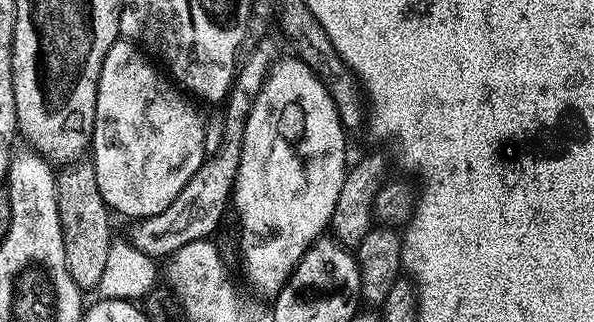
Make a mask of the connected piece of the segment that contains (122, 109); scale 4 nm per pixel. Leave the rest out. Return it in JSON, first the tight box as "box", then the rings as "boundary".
{"box":[91,39,207,221],"boundary":[[[118,39],[103,61],[96,93],[96,121],[91,146],[96,183],[105,205],[114,214],[133,217],[135,221],[165,211],[207,156],[203,147],[204,116],[201,117],[196,107],[188,103],[188,96],[173,86],[164,74],[161,76],[152,64],[154,62],[134,42]]]}

